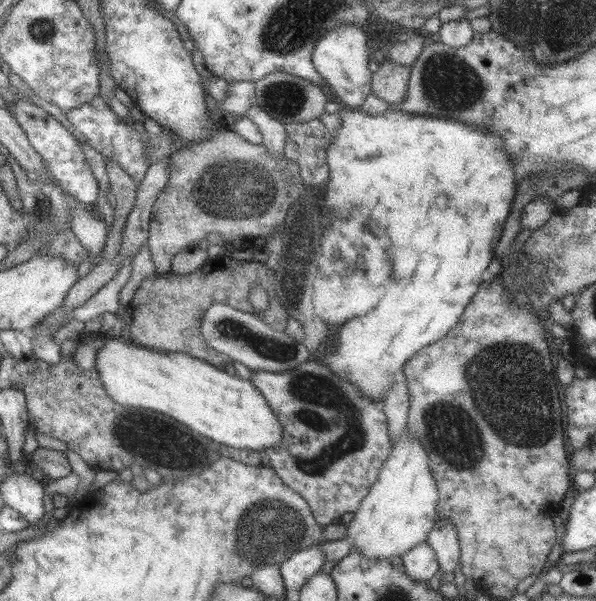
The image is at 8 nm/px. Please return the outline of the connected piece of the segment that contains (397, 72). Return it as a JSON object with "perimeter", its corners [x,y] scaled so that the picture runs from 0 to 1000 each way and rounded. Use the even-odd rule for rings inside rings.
{"perimeter":[[[646,100],[624,120],[621,153],[656,175],[666,173],[678,161],[686,121],[688,111]]]}

